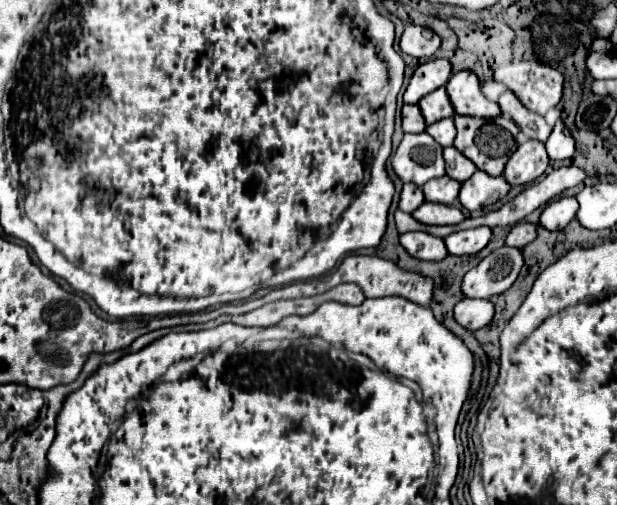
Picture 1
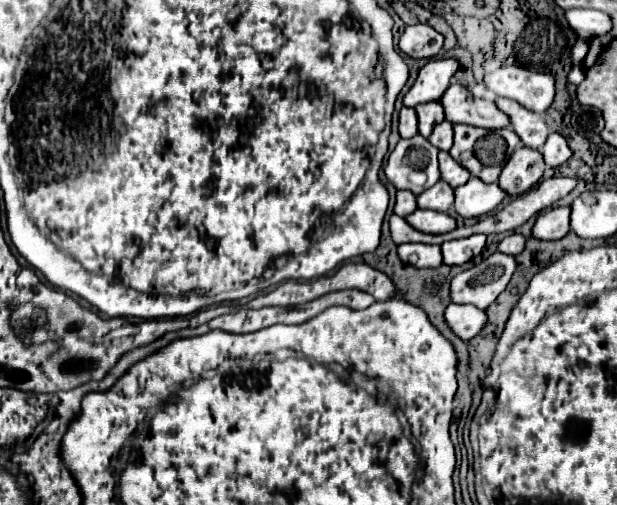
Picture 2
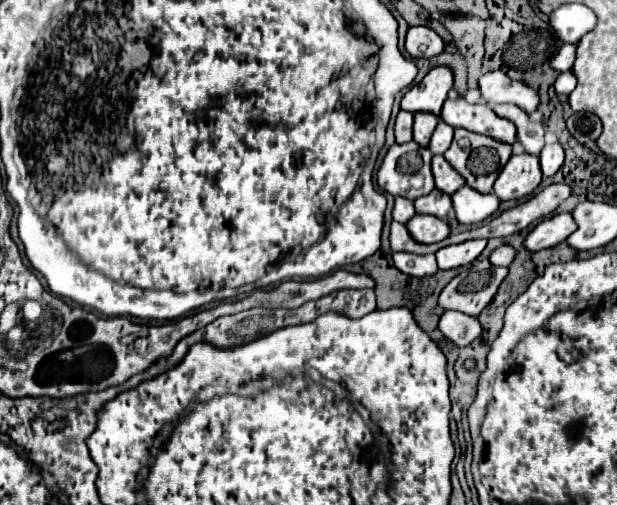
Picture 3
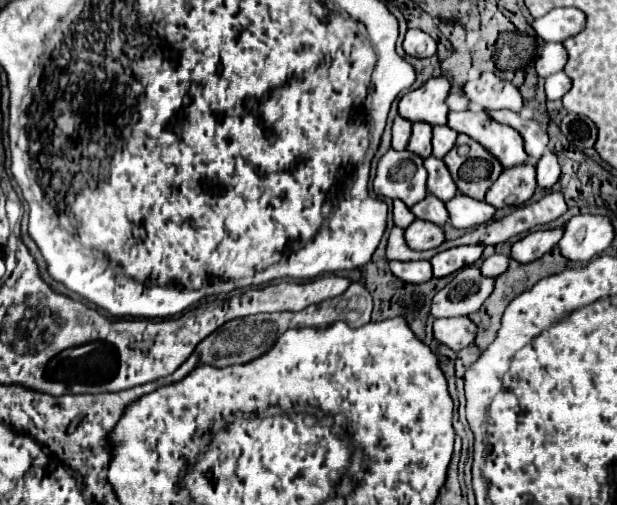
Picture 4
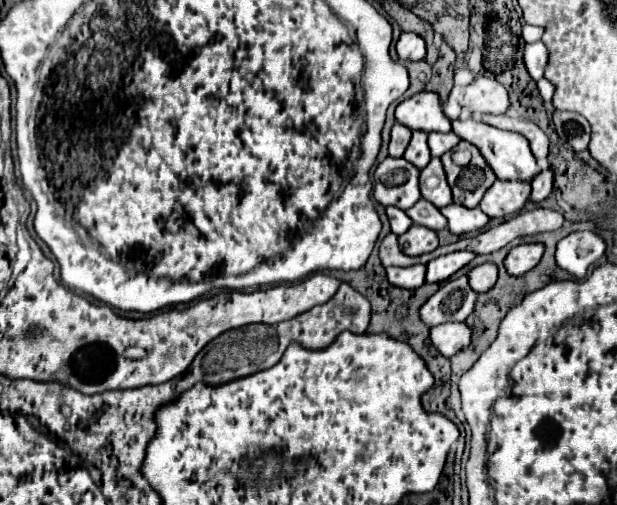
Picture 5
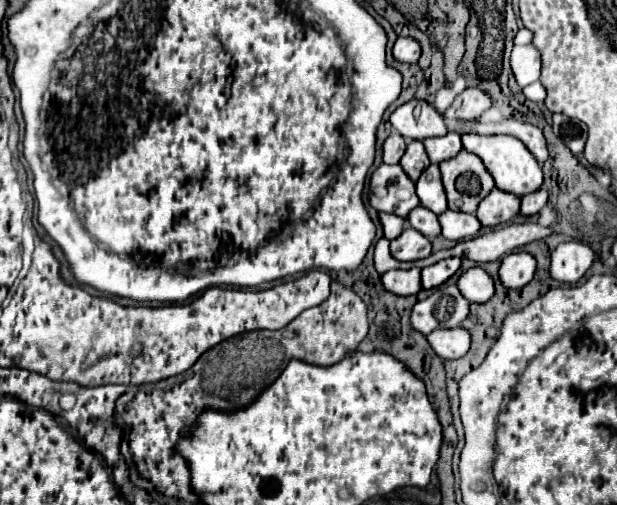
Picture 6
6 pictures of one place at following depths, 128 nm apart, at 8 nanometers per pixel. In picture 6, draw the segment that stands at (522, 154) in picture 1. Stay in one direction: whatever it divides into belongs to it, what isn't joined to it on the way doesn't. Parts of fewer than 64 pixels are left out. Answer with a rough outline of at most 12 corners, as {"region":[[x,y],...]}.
{"region":[[494,188],[478,206],[482,226],[520,212],[520,196]]}

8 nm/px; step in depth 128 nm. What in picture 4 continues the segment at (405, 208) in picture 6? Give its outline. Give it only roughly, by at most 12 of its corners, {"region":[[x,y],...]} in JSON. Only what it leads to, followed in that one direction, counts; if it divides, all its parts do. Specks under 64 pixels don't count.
{"region":[[388,150],[374,192],[408,208],[428,194],[424,158]]}

